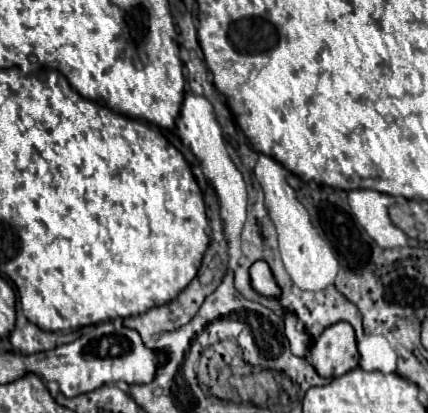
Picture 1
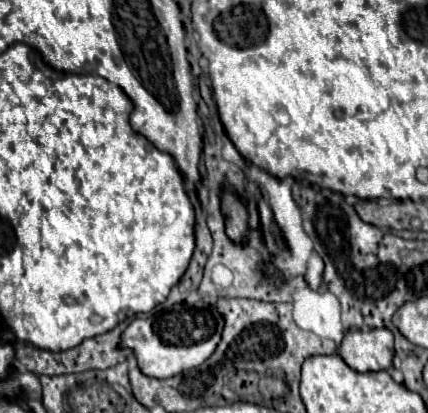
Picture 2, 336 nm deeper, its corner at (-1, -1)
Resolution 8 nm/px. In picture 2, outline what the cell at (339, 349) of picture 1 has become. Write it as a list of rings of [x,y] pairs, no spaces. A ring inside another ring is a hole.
[[[387,329],[359,331],[345,335],[339,355],[355,371],[383,371],[393,367],[393,333]]]

